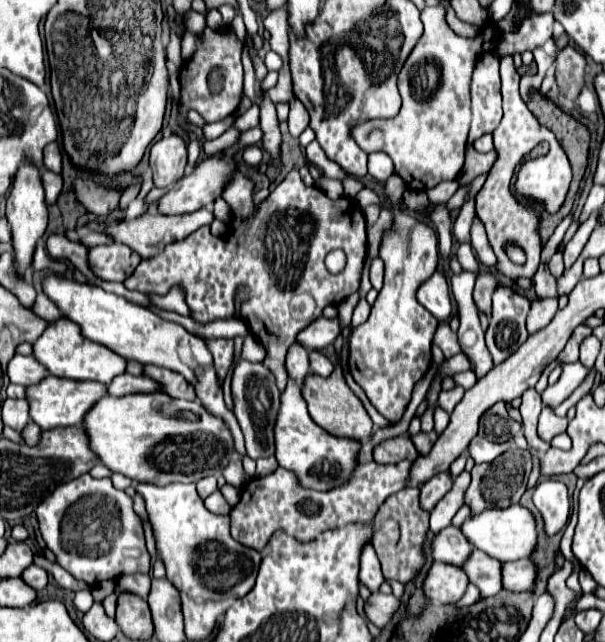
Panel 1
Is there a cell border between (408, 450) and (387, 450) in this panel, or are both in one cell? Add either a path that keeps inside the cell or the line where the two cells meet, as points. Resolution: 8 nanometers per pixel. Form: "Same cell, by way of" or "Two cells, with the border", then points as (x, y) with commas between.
Same cell, by way of (397, 450)

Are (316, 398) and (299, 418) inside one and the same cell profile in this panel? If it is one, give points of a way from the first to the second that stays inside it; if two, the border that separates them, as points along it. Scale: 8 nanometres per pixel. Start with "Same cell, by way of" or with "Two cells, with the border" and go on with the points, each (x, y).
Two cells, with the border (300, 385), (309, 414), (322, 429), (338, 437), (362, 441)

